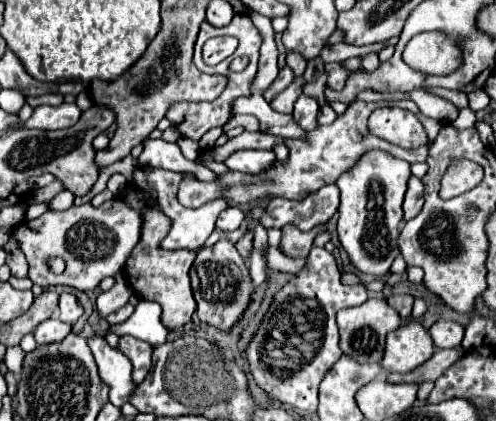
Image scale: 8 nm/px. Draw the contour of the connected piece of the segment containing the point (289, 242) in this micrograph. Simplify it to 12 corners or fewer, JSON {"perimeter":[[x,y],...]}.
{"perimeter":[[282,228],[282,252],[290,258],[308,256],[314,232]]}

